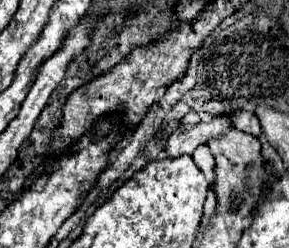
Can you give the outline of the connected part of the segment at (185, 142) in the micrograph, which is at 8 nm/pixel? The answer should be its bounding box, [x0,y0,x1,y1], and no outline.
[166,114,232,158]

